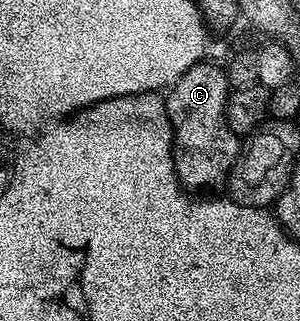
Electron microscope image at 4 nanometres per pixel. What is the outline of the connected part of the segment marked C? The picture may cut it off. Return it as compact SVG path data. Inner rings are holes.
M199 61L192 69L182 74L165 96L166 112L174 130L174 172L190 193L214 193L217 187L227 186L230 170L240 158L240 137L226 120L226 101L232 90L225 70L211 61Z

